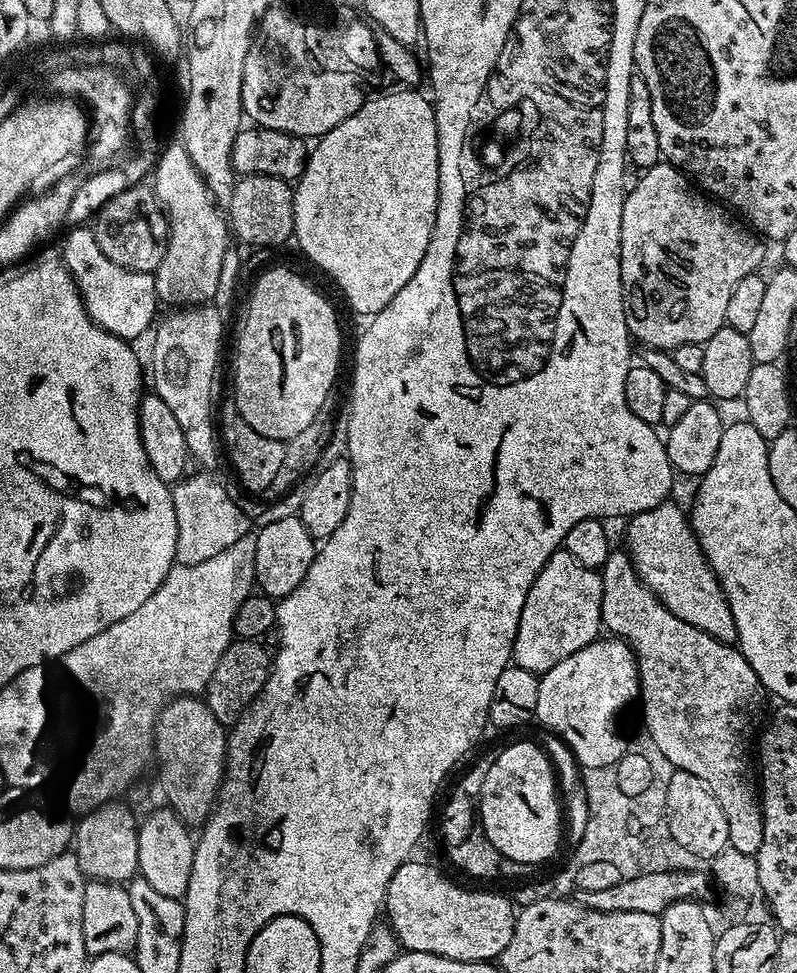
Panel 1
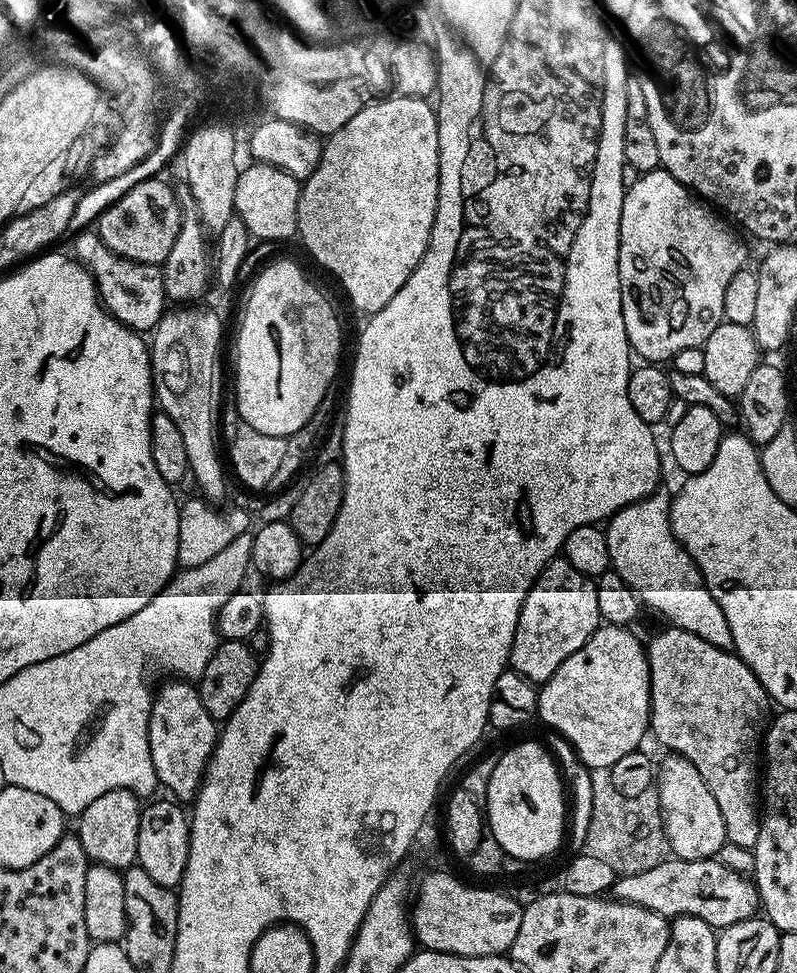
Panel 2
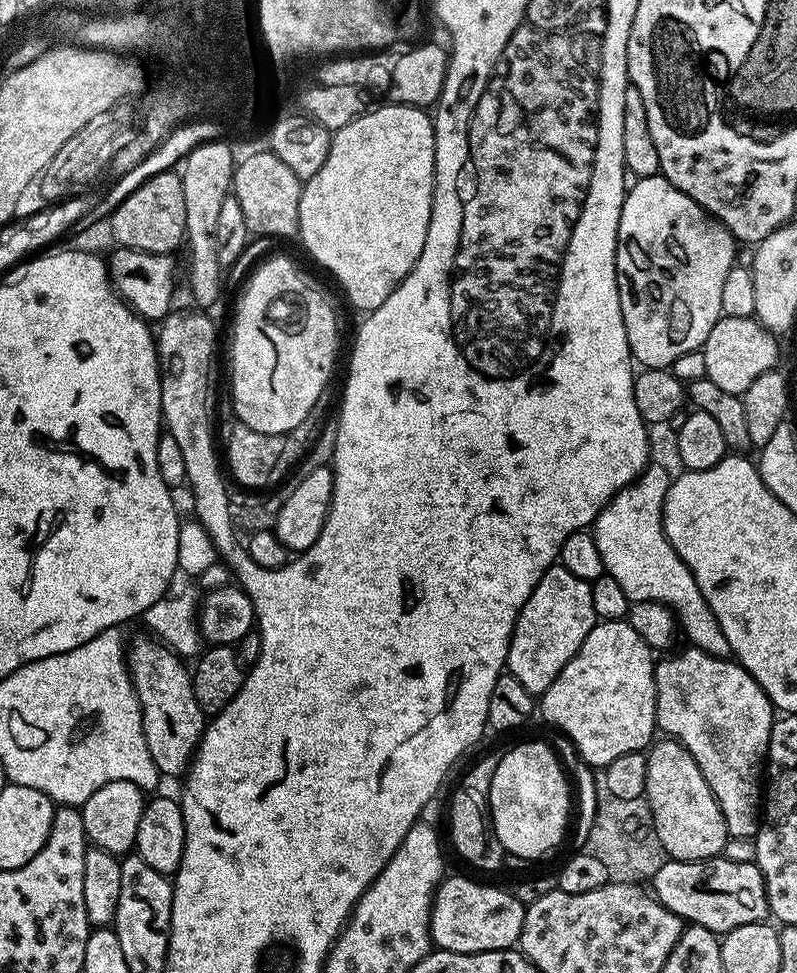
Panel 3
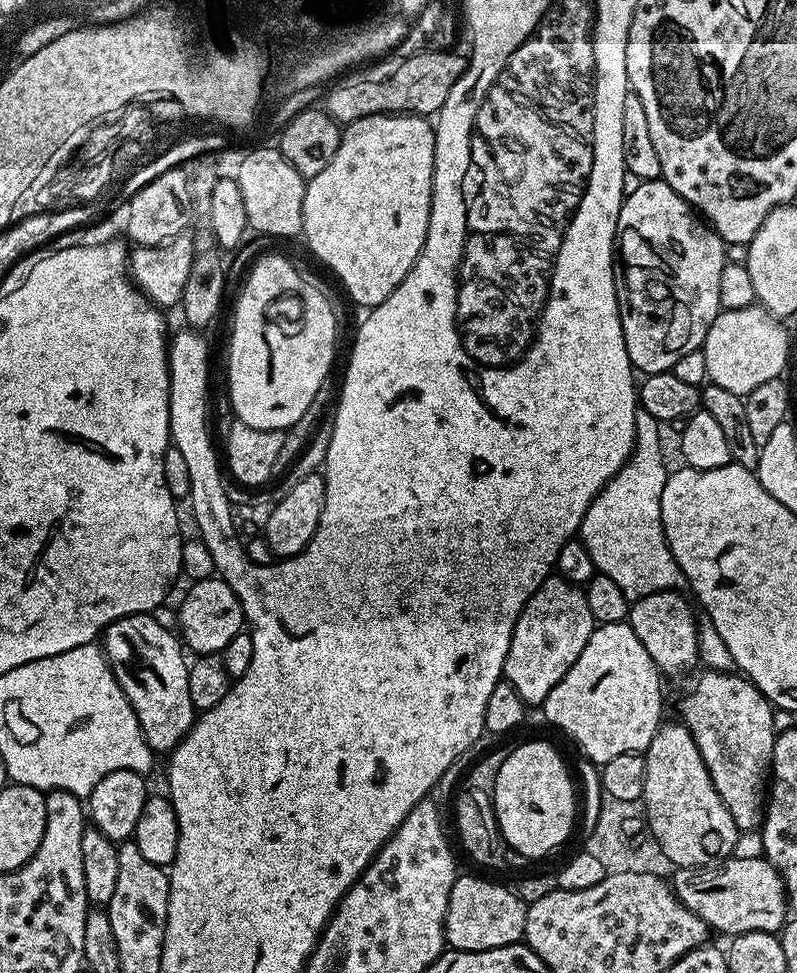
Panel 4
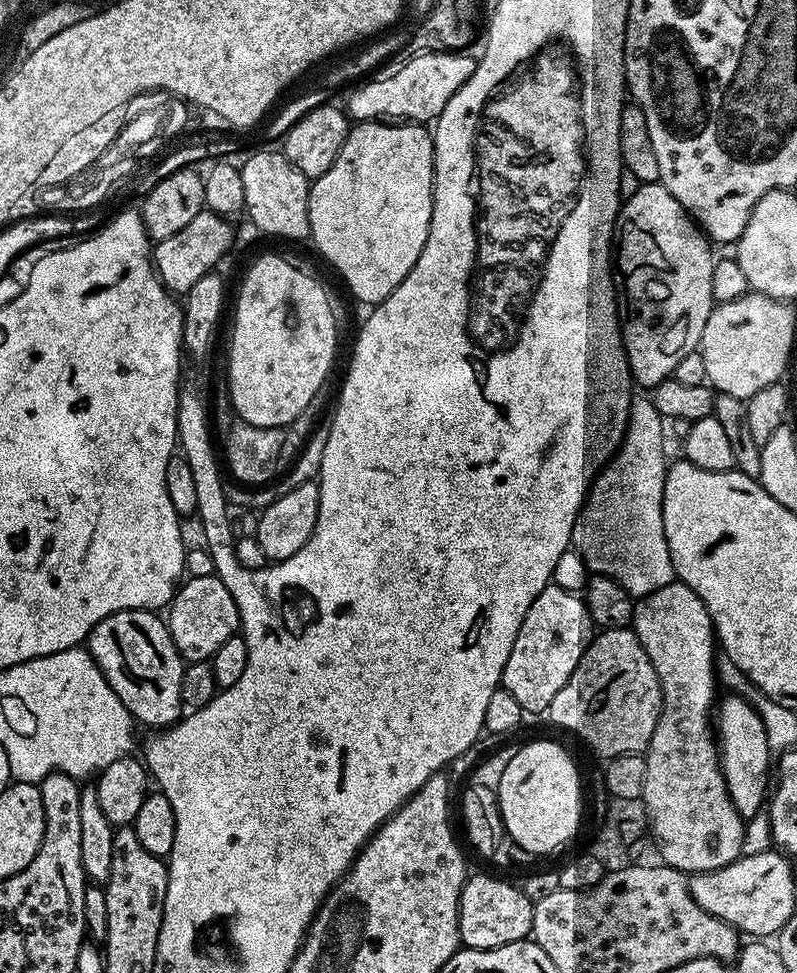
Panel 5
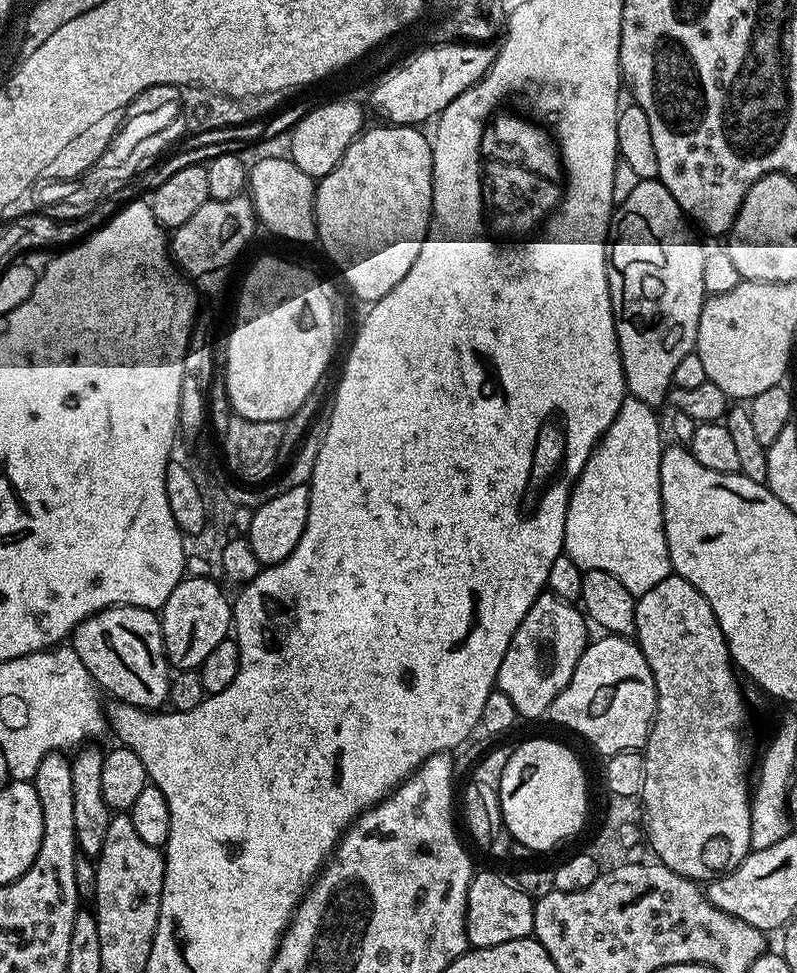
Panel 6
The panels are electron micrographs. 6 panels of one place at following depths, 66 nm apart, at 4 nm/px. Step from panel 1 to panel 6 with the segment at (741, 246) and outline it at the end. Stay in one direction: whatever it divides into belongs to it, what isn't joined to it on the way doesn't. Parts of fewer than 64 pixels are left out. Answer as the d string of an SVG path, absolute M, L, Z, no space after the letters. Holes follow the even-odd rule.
M659 179L640 180L638 186L630 190L630 198L615 205L612 223L608 225L608 289L624 371L624 386L628 396L651 406L659 406L663 400L665 403L669 399L674 369L696 346L698 318L702 318L702 306L706 299L702 286L706 248L692 237L691 231L693 229L678 202L674 202L670 190L666 190Z

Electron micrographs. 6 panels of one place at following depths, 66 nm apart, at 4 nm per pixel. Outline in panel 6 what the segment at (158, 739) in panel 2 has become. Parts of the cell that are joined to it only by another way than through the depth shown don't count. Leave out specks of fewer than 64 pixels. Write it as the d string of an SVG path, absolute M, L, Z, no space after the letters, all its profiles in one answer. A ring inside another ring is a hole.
M129 604L103 608L102 611L95 612L75 628L70 637L70 647L78 654L78 658L82 658L82 666L86 666L88 673L96 679L97 685L107 695L108 692L112 695L113 701L149 710L160 710L168 704L170 665L160 618L153 609L135 608Z

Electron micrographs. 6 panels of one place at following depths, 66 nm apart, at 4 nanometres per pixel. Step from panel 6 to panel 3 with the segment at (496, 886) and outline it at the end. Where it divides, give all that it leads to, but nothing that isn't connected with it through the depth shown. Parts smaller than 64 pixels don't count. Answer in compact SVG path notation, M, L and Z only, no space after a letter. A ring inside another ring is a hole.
M445 875L436 888L430 914L432 943L441 952L478 954L503 952L520 943L526 905L512 896L511 891L495 888L492 884L479 884L464 876Z

